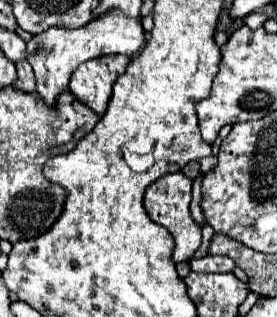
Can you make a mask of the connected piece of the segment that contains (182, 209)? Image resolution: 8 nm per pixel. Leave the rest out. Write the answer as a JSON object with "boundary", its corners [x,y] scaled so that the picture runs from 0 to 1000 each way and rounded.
{"boundary":[[[628,543],[628,549],[599,549],[585,562],[570,562],[556,580],[534,587],[527,612],[520,612],[520,656],[534,669],[534,681],[614,726],[614,738],[628,744],[628,789],[621,789],[621,820],[628,826],[671,826],[693,820],[700,795],[722,776],[722,751],[729,751],[729,726],[722,713],[693,694],[686,681],[686,625],[693,625],[693,568],[679,555],[664,555],[657,543]]]}

